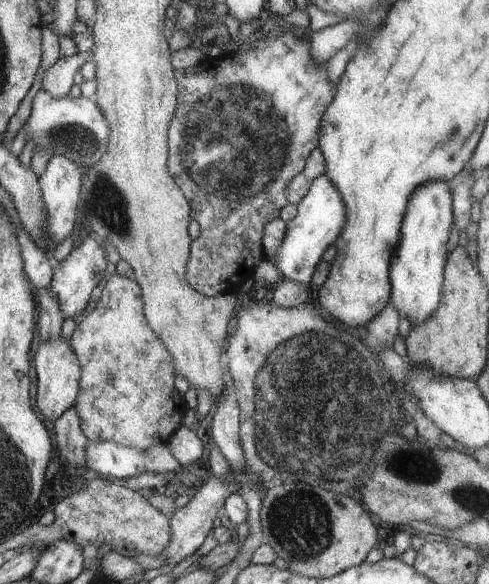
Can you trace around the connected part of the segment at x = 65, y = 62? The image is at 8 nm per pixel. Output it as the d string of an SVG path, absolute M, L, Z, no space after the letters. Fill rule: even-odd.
M93 48L87 52L78 52L76 55L58 58L56 64L52 65L50 69L46 69L46 73L44 73L43 89L54 99L62 99L67 96L73 85L74 74L85 61L93 59L92 53L94 53Z

